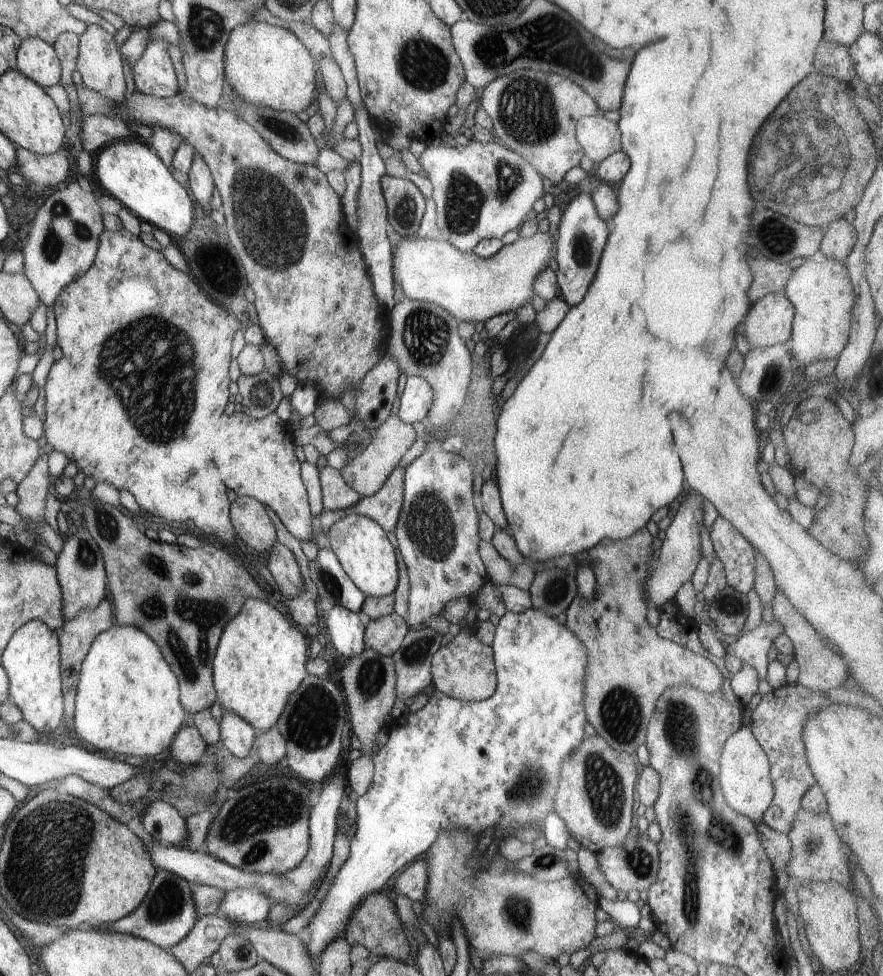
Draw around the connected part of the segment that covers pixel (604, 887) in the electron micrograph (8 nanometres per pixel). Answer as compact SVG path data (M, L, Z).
M581 846L576 853L578 860L577 875L585 879L588 884L596 890L598 897L615 901L617 891L605 880L601 869L598 867L595 853Z

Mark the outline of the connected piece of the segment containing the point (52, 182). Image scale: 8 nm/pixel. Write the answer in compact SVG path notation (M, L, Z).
M19 147L15 159L14 166L19 174L38 194L43 195L45 187L56 186L69 174L69 158L65 158L62 151L51 155L37 155Z

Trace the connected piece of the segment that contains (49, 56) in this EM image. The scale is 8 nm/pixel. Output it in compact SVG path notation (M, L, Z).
M27 37L18 48L16 68L39 86L53 86L60 81L60 62L54 48L43 39Z

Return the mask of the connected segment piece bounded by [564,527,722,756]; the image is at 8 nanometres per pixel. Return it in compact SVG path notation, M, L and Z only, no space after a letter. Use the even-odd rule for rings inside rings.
M642 527L628 538L615 541L605 538L587 550L589 566L595 576L594 592L589 599L576 595L565 610L567 620L564 626L575 634L587 652L582 699L584 709L587 710L586 722L612 750L629 756L646 742L646 729L651 714L656 701L667 687L683 685L704 693L714 693L722 685L722 674L711 661L682 645L660 638L656 634L656 628L651 628L646 622L648 607L644 601L644 583L652 569L648 565L652 540L651 534Z

